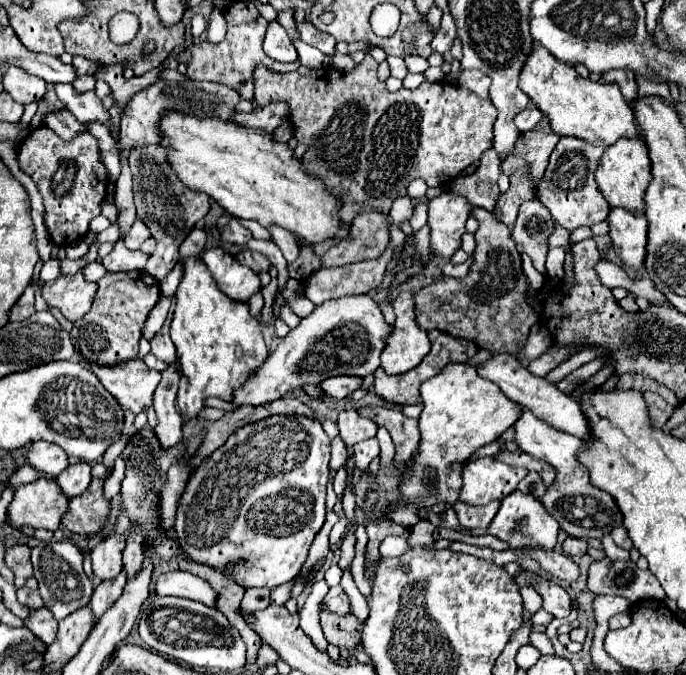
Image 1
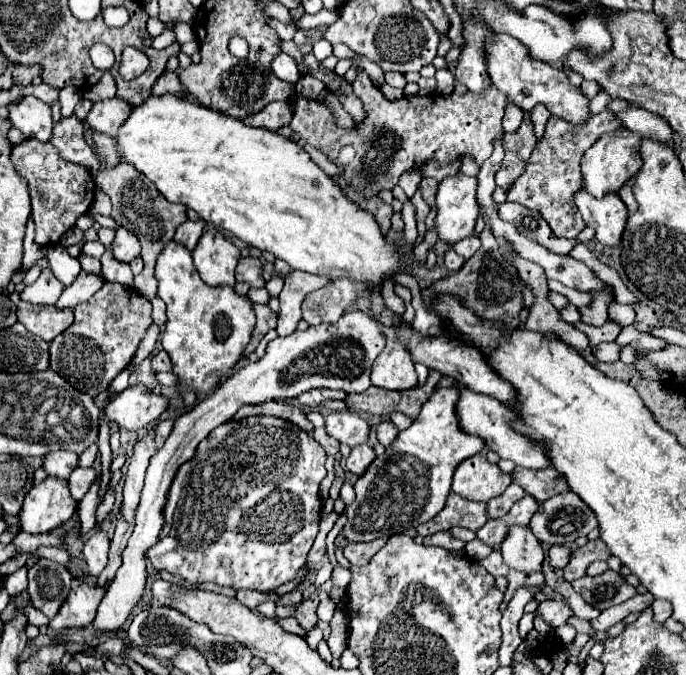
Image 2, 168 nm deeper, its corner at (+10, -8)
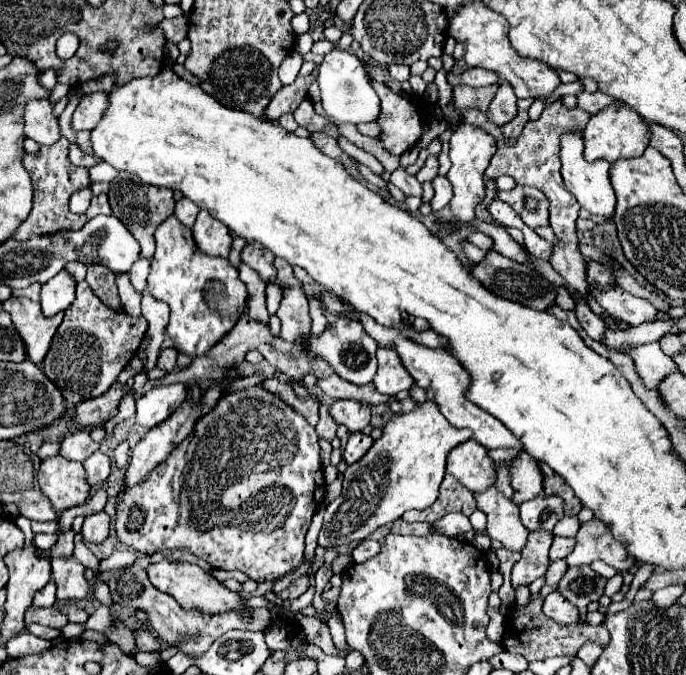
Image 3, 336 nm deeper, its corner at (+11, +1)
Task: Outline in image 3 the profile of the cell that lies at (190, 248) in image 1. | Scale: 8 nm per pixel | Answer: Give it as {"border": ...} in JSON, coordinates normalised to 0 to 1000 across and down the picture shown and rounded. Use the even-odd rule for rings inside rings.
{"border":[[[261,295],[255,304],[255,321],[273,336],[281,333],[287,316],[290,316],[290,307],[281,304],[281,298],[276,298],[276,295]]]}

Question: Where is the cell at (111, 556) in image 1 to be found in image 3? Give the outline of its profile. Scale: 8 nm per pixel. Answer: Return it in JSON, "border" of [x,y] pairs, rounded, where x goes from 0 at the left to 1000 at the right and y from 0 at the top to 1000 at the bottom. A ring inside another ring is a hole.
{"border":[[[153,757],[130,763],[118,781],[118,793],[124,804],[150,804],[159,793],[159,763]]]}

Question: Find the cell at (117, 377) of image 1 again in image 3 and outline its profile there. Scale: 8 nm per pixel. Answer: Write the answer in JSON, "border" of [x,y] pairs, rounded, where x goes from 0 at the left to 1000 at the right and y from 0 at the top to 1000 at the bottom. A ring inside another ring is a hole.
{"border":[[[252,567],[252,570],[226,570],[200,591],[200,609],[197,621],[208,633],[226,633],[229,627],[241,624],[249,612],[258,609],[258,603],[273,588],[273,570],[270,567]]]}

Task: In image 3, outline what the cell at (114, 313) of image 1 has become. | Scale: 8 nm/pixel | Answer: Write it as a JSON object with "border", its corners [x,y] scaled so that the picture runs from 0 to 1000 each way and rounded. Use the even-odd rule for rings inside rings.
{"border":[[[127,416],[112,419],[112,443],[95,458],[95,473],[86,481],[66,535],[63,553],[86,570],[101,597],[118,597],[153,582],[176,553],[176,547],[197,529],[211,499],[217,479],[208,467],[188,470],[182,461],[159,458],[130,428]]]}

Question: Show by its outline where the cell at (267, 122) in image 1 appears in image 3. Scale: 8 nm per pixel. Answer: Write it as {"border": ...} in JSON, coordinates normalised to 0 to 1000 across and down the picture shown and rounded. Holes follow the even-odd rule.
{"border":[[[465,96],[456,104],[450,114],[439,117],[439,120],[430,120],[427,126],[415,126],[410,129],[398,144],[395,144],[395,153],[392,159],[386,161],[386,176],[392,179],[404,179],[410,170],[415,167],[427,167],[436,153],[442,150],[442,144],[448,144],[448,132],[450,132],[450,123],[455,123],[464,114]]]}

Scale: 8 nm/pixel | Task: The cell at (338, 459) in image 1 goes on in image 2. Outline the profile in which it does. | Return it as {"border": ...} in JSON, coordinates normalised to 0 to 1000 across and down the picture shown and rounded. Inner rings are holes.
{"border":[[[461,634],[455,646],[469,658],[469,664],[475,667],[478,676],[490,676],[490,673],[493,673],[493,667],[496,667],[496,655],[487,652],[487,649],[472,637],[472,634]]]}

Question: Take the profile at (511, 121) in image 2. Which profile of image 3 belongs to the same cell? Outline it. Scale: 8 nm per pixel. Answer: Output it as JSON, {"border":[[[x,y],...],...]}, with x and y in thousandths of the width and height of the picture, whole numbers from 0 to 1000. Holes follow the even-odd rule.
{"border":[[[727,117],[727,120],[730,120],[730,129],[727,129],[722,147],[713,156],[713,164],[716,164],[713,179],[724,182],[724,185],[736,185],[754,167],[754,156],[751,156],[754,153],[754,144],[748,138],[748,129],[736,117]]]}

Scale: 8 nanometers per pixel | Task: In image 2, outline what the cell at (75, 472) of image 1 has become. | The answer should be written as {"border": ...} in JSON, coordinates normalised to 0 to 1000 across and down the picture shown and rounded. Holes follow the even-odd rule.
{"border":[[[111,693],[108,702],[102,702],[99,714],[102,714],[102,726],[108,732],[111,741],[120,741],[122,732],[128,729],[128,723],[134,720],[134,714],[146,708],[143,696],[140,693]]]}

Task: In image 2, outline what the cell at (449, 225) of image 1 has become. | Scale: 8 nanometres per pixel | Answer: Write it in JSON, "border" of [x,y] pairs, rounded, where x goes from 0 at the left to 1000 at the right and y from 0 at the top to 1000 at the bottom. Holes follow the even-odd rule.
{"border":[[[671,255],[641,270],[636,287],[636,338],[641,356],[662,361],[679,350],[691,350],[694,323],[700,320],[694,299],[694,276],[694,261],[679,261]]]}

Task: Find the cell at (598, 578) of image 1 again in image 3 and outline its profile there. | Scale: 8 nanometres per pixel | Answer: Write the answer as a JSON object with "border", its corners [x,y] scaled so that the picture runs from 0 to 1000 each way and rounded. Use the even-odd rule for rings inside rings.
{"border":[[[859,837],[847,840],[829,840],[815,864],[815,876],[844,902],[847,920],[853,920],[853,899],[862,890],[873,890],[873,884],[882,879],[885,861],[870,855]]]}

